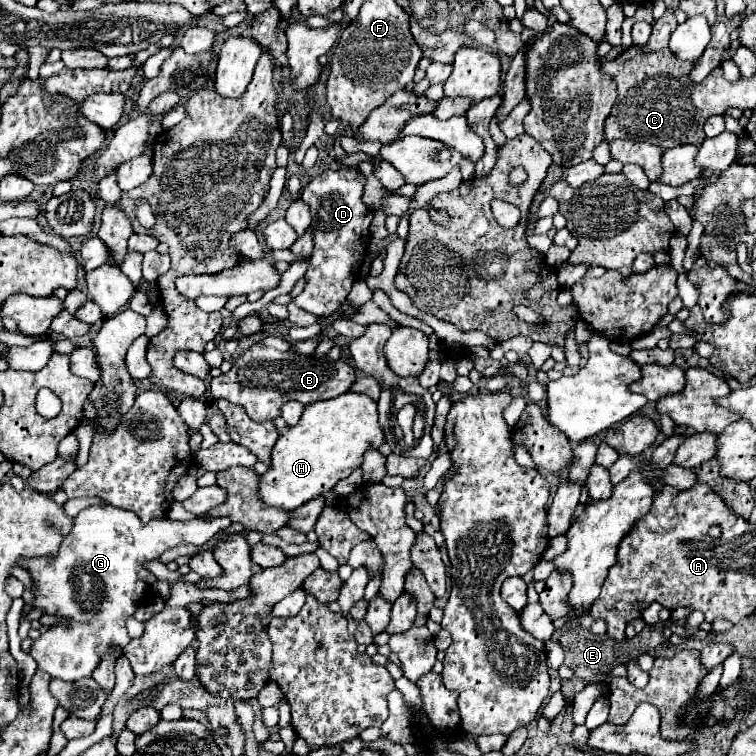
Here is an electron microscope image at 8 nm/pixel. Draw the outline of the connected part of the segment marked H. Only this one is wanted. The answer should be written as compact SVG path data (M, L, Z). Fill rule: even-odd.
M347 391L335 399L317 401L305 407L301 423L281 433L275 443L271 465L259 481L265 503L281 509L297 509L303 503L331 491L363 463L363 453L383 445L383 429L377 421L377 403L369 395Z

